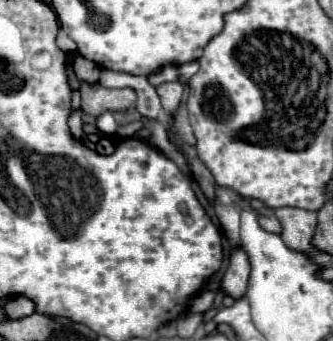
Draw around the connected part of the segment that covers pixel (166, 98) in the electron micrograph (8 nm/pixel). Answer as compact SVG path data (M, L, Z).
M163 82L157 86L157 94L161 98L161 106L167 116L173 116L181 104L183 84L181 82Z

